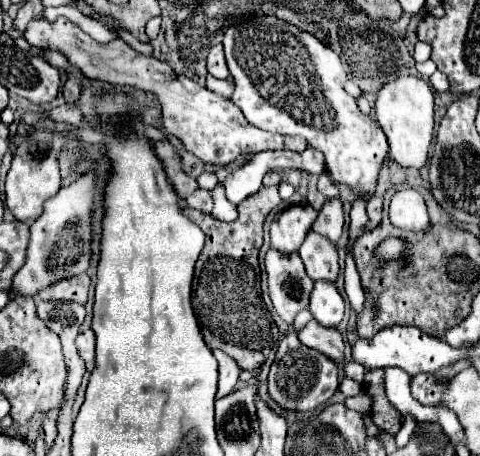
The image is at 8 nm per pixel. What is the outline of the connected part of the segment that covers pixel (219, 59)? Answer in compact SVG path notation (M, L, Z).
M216 44L210 48L208 52L208 58L206 58L206 66L208 66L208 72L216 78L228 78L230 72L228 72L228 66L226 66L226 60L224 60L224 50L222 50L222 44Z

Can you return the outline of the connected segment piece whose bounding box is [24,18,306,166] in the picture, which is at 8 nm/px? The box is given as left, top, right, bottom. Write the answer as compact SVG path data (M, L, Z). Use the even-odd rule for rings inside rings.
M38 18L30 22L26 28L24 38L40 48L48 50L60 50L68 56L72 64L76 64L90 80L110 82L118 86L132 86L144 92L152 92L158 96L164 118L162 124L168 134L182 140L184 148L200 158L204 164L212 166L226 166L234 162L240 156L254 156L264 150L294 150L302 152L306 148L306 140L298 136L280 136L270 134L264 130L258 130L256 126L250 126L240 112L240 108L226 96L214 94L206 86L186 78L178 76L168 64L156 60L154 56L142 56L136 50L132 50L124 40L112 40L112 42L96 42L88 34L84 34L78 26L70 24L66 18L58 18L56 22L48 22L46 18Z

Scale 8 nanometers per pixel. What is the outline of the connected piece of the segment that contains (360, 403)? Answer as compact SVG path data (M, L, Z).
M362 390L358 396L354 396L354 398L346 398L346 408L350 408L350 410L358 410L358 412L370 412L370 404L372 404L372 400L370 400L370 396Z

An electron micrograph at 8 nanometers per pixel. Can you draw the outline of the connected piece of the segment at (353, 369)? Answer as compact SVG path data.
M350 360L350 362L344 362L344 374L348 376L348 378L352 378L352 380L356 380L356 382L364 382L364 374L366 374L366 368L362 366L362 364L358 364L358 362L354 362L354 360Z

